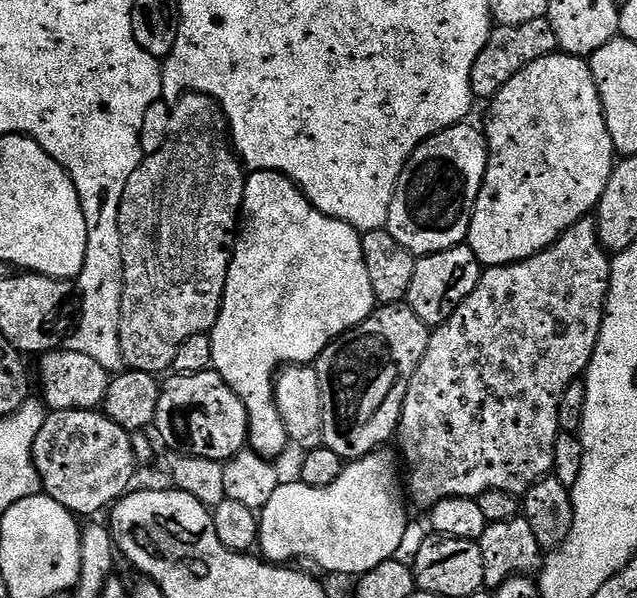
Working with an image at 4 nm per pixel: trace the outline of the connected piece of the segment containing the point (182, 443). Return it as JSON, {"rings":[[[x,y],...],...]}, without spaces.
{"rings":[[[214,369],[192,375],[172,374],[170,378],[168,383],[160,386],[157,417],[153,424],[153,431],[163,438],[164,448],[223,465],[248,446],[249,421],[245,405],[241,405],[241,397],[233,393]]]}

